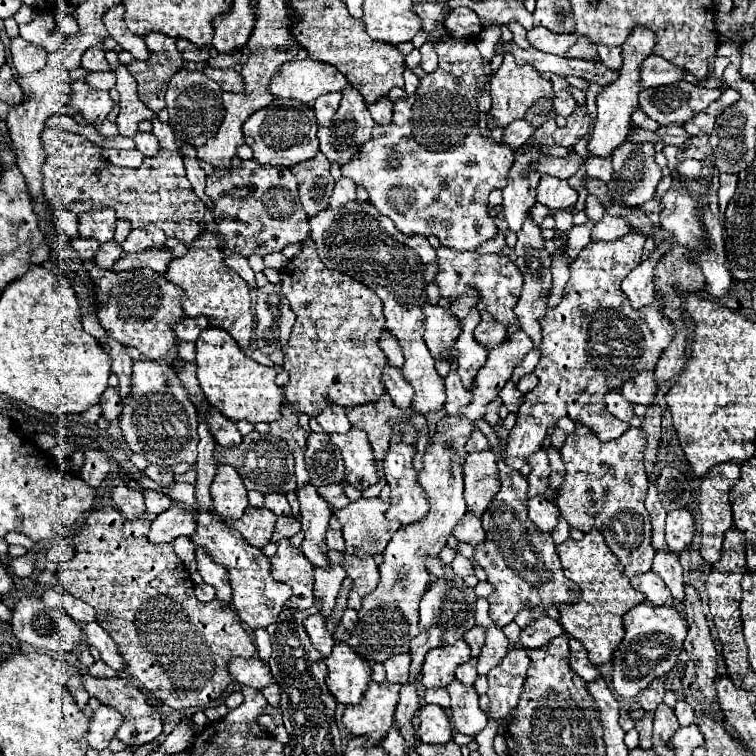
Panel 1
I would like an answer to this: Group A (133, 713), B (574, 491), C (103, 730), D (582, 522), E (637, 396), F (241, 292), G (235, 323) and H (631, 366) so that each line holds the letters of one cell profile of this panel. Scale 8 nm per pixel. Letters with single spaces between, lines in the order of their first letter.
A
B D
C
E
F G
H

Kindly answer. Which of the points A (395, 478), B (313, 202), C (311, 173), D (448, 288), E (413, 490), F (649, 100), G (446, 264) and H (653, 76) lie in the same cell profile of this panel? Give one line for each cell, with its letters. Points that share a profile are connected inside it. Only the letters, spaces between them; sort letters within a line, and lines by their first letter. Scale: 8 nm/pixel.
A E
B C
D G
F
H

